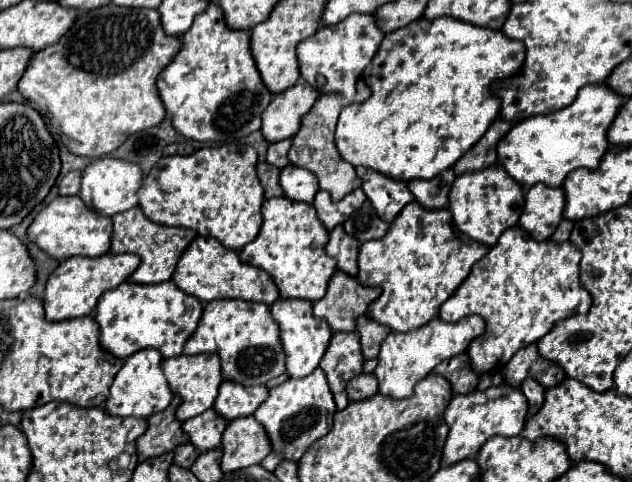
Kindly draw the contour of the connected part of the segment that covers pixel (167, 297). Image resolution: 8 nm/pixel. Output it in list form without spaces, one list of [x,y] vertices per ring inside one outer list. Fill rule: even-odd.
[[[172,281],[158,285],[122,283],[104,293],[96,305],[94,321],[100,327],[100,345],[116,359],[126,359],[140,349],[156,349],[164,359],[182,353],[186,339],[194,333],[202,315],[202,303],[182,293]]]

